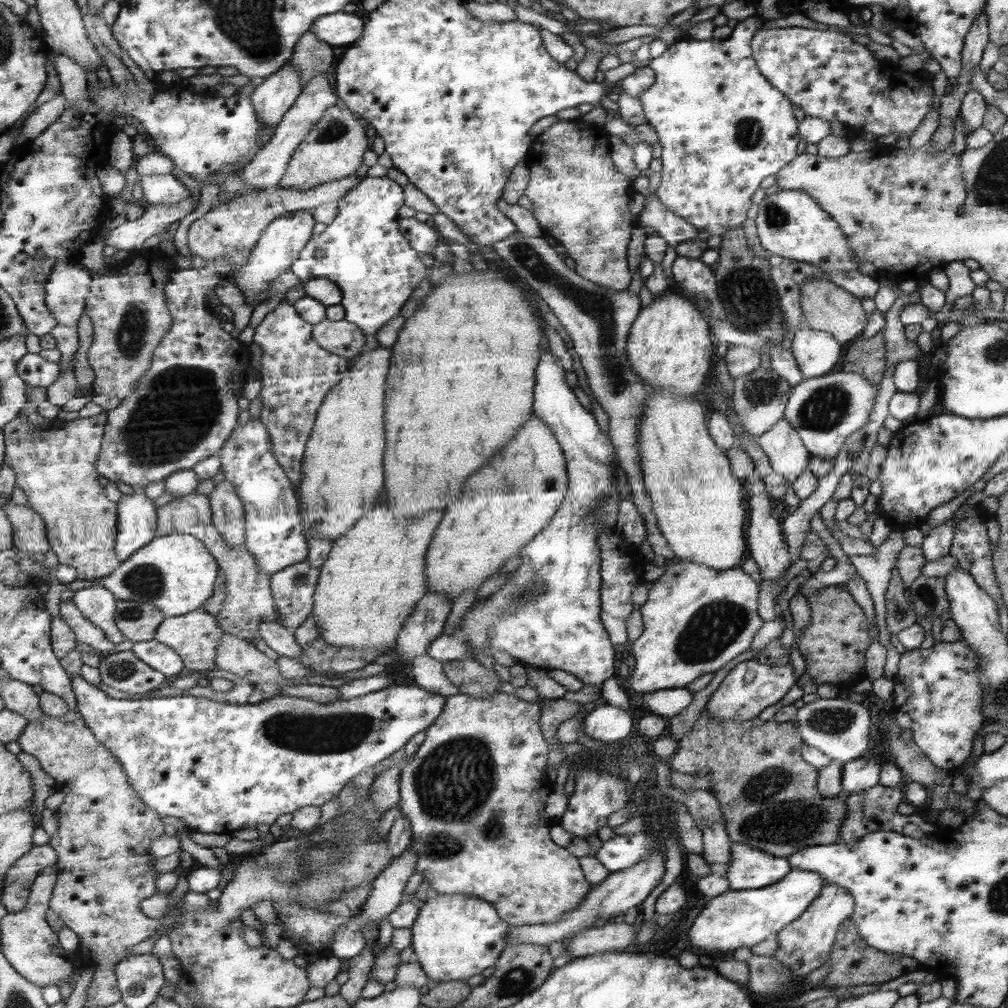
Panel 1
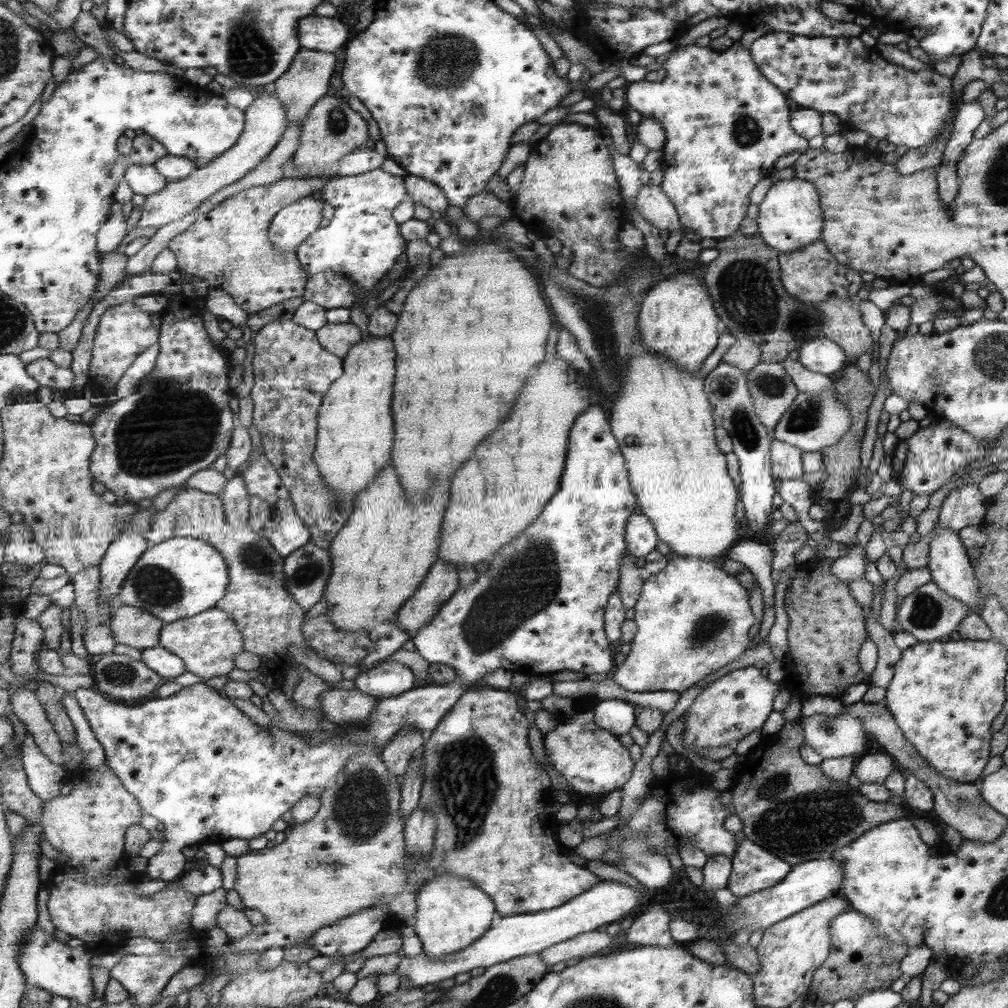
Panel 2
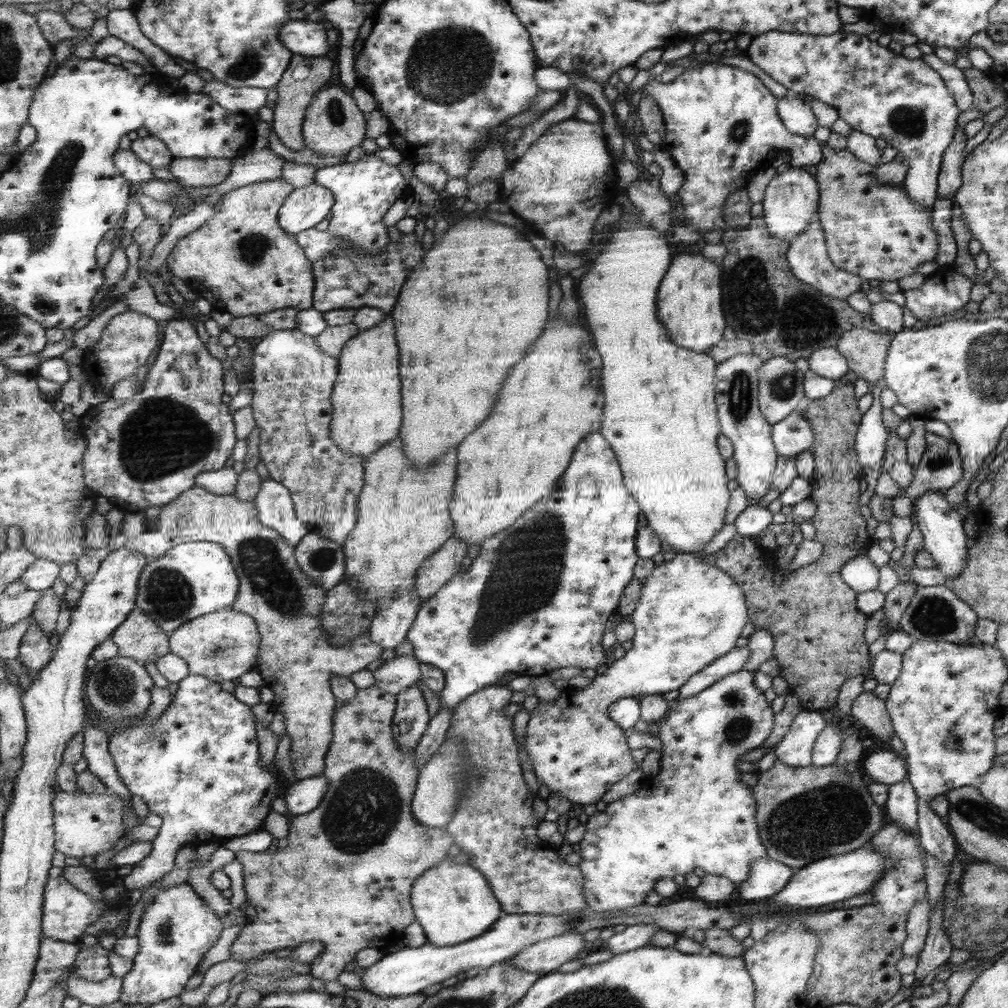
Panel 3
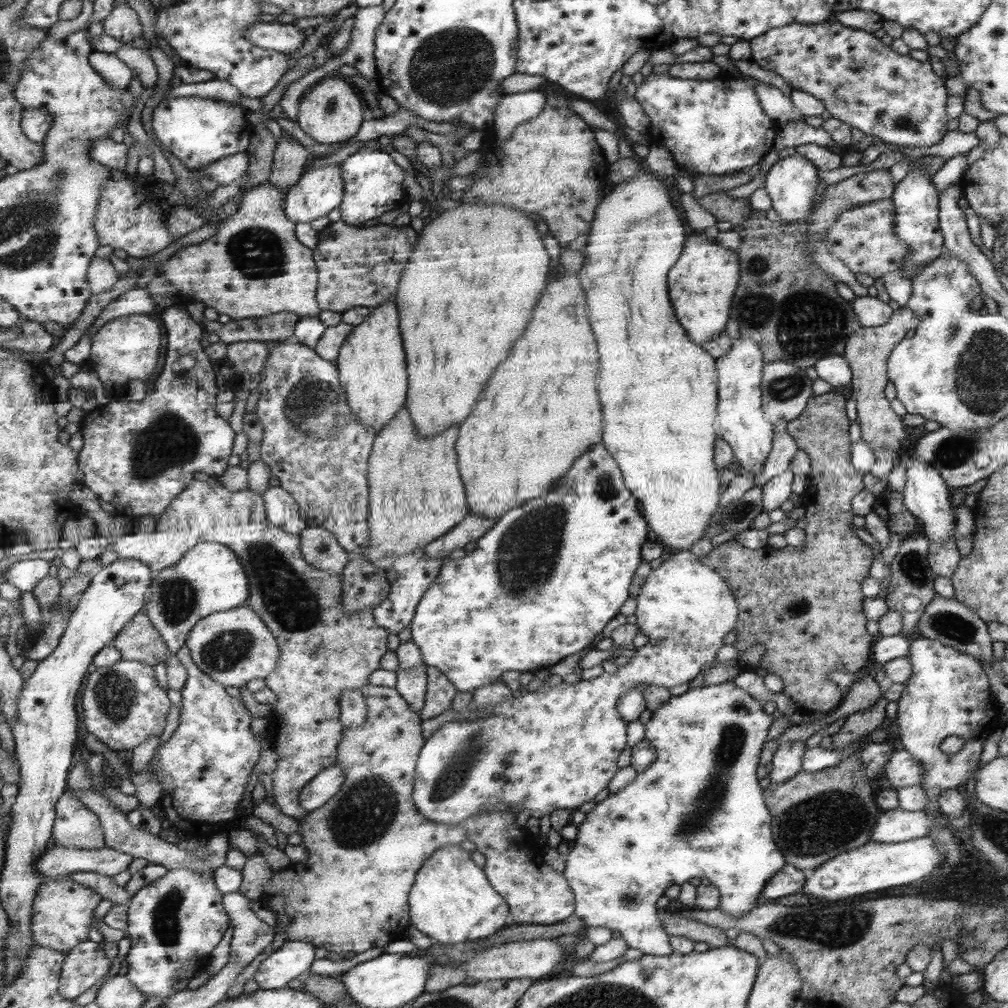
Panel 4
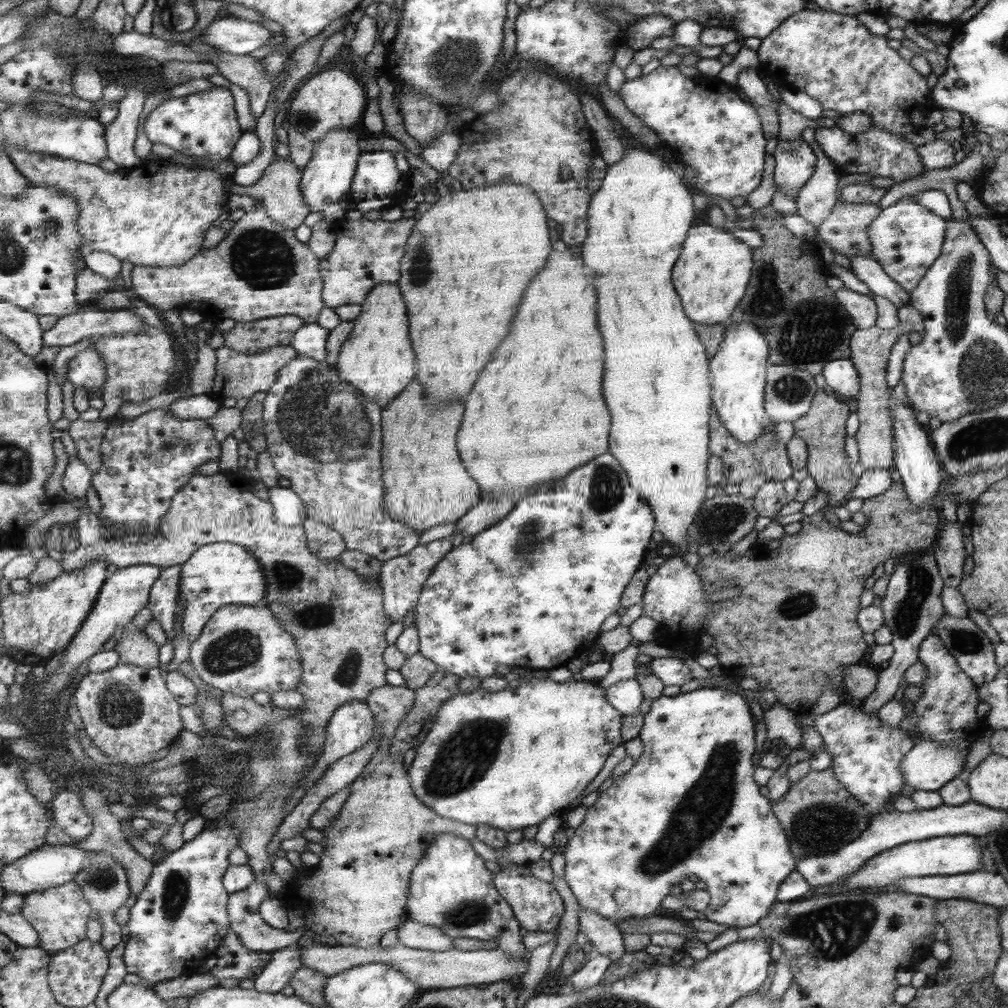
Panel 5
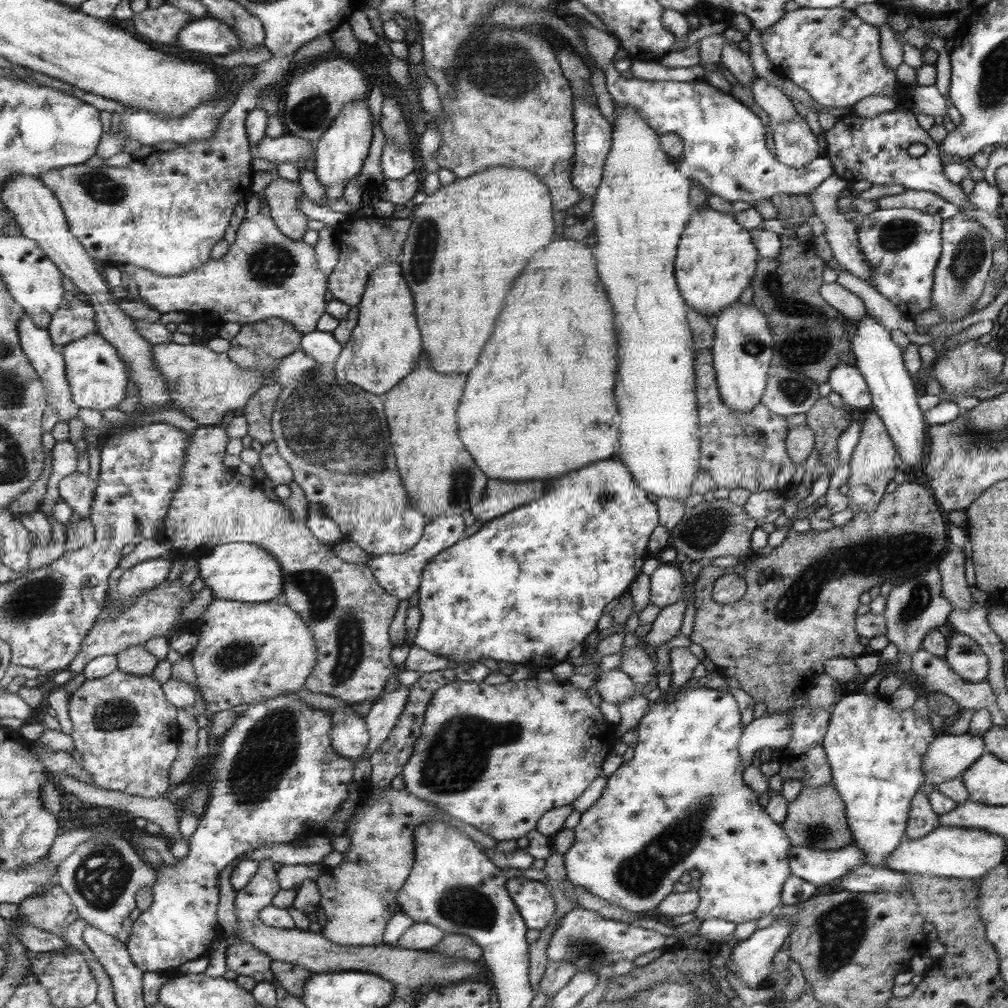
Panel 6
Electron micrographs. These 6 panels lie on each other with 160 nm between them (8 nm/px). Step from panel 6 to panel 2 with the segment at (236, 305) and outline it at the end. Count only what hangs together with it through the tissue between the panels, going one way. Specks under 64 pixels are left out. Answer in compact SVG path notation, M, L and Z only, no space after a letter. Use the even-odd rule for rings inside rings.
M334 177L283 178L273 184L256 186L235 194L209 214L198 218L188 231L171 241L170 249L178 258L179 268L183 272L199 277L209 285L217 285L217 288L231 294L233 300L250 316L287 300L304 297L307 294L306 285L311 276L297 260L295 251L280 252L274 248L274 243L270 240L270 226L274 216L280 210L308 196L320 196L330 180L334 180Z

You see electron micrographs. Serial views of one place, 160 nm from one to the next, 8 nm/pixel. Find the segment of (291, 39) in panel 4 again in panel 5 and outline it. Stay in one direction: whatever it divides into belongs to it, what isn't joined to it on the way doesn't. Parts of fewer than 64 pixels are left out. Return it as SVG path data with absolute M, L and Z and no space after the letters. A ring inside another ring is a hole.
M223 15L216 17L198 36L206 43L234 55L253 54L265 46L275 34L265 25L238 17Z

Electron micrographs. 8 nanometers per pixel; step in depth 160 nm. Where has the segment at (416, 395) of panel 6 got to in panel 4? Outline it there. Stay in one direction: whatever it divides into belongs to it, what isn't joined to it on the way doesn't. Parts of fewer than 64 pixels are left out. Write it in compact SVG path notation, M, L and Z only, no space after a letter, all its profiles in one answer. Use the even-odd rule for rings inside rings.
M405 410L386 426L375 434L368 460L369 543L361 554L383 570L391 569L399 556L445 535L469 512L453 450L459 430L449 428L435 438L415 436Z

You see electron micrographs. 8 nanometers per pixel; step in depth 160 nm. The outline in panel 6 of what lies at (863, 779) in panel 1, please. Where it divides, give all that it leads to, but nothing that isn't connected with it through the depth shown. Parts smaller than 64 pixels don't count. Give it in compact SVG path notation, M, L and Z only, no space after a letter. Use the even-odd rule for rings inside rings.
M944 731L922 756L925 787L936 790L939 784L961 777L984 752L982 737L971 736L968 732L954 735Z

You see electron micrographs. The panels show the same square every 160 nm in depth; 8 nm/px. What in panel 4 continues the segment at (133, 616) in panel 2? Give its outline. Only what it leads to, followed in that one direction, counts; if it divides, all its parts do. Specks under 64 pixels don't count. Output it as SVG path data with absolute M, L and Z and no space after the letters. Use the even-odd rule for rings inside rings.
M145 611L134 616L119 633L113 646L122 652L125 660L142 661L155 665L167 662L173 655L159 629L151 622Z

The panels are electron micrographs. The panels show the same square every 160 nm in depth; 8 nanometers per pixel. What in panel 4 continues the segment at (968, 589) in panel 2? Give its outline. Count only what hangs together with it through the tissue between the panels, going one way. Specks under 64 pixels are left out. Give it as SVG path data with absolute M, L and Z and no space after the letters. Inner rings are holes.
M913 448L907 451L907 459L903 460L906 464L906 483L902 490L902 503L906 508L919 519L919 524L923 525L923 534L926 539L933 544L948 542L953 535L953 512L949 506L949 488L942 475L930 464L918 460L913 455Z

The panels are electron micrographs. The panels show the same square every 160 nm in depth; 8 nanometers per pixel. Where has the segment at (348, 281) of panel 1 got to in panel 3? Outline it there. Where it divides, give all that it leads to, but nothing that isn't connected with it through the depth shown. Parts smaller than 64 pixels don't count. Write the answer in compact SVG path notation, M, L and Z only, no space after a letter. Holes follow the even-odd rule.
M374 155L364 156L357 164L339 163L320 168L316 182L330 188L335 195L335 204L331 208L331 219L327 230L315 228L301 230L295 234L301 248L306 249L307 258L313 263L331 258L336 242L344 240L353 248L364 250L364 256L376 256L390 243L387 228L383 224L383 214L387 208L399 200L405 192L406 183L395 165L389 165Z

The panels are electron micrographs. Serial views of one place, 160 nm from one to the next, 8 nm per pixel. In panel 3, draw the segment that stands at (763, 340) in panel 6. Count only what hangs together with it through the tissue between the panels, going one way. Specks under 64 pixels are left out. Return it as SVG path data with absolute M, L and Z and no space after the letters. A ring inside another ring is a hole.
M741 354L731 356L718 365L715 371L716 408L718 428L732 442L738 487L743 489L748 504L756 504L771 489L778 453L771 444L769 422L763 417L758 404L758 371L750 359L751 355Z

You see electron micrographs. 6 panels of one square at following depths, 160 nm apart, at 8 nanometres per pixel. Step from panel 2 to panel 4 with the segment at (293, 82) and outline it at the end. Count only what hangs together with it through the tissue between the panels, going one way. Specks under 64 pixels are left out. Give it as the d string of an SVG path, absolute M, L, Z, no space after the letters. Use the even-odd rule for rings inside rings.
M282 130L282 137L278 140L274 169L269 182L277 185L284 196L288 190L297 184L309 162L309 153L289 132Z

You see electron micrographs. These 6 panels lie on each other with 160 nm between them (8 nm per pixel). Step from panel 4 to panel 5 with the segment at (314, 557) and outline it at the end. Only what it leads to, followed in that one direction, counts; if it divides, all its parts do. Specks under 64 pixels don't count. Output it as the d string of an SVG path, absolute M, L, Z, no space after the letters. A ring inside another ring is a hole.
M309 518L303 526L307 528L308 547L319 559L340 559L348 549L343 535L330 526Z

